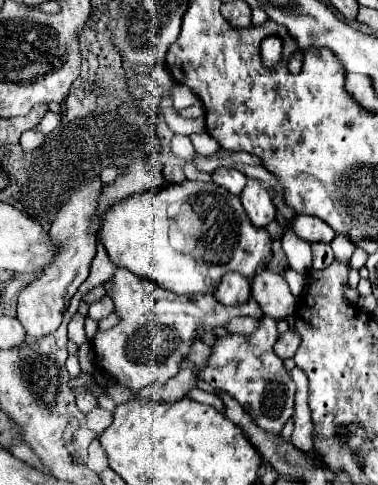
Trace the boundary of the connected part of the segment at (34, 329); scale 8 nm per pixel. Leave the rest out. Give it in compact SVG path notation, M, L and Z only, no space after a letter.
M95 177L85 181L81 187L77 187L69 201L57 211L55 221L51 223L49 235L57 243L57 255L49 267L45 267L33 283L29 283L25 289L21 289L17 297L17 319L25 327L25 333L29 339L41 339L49 333L53 333L61 325L63 311L69 305L69 299L75 295L79 285L89 275L89 265L95 255L97 247L97 199L103 191L105 183Z

